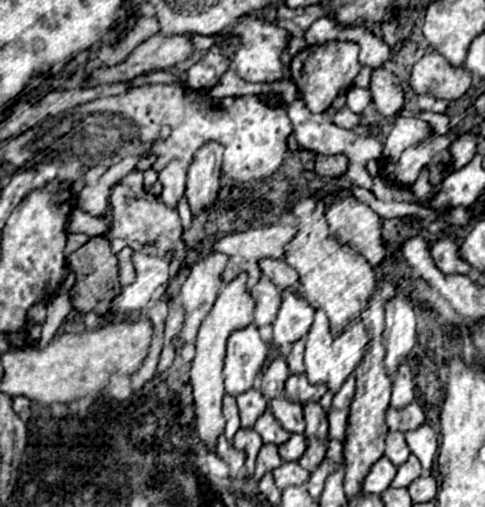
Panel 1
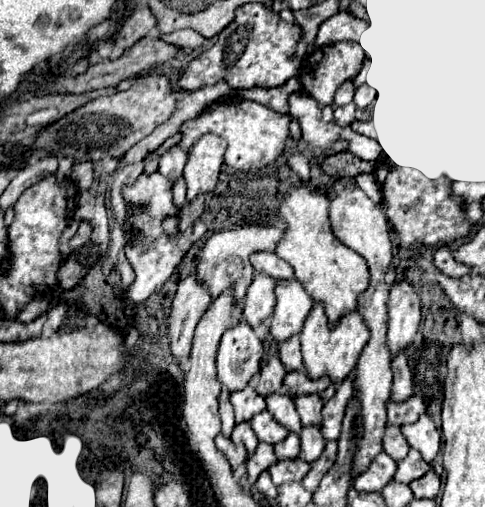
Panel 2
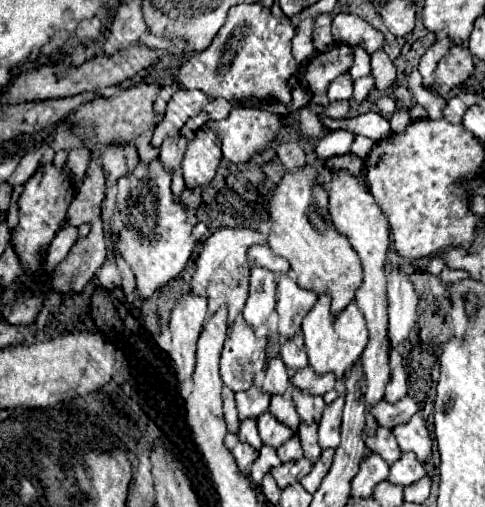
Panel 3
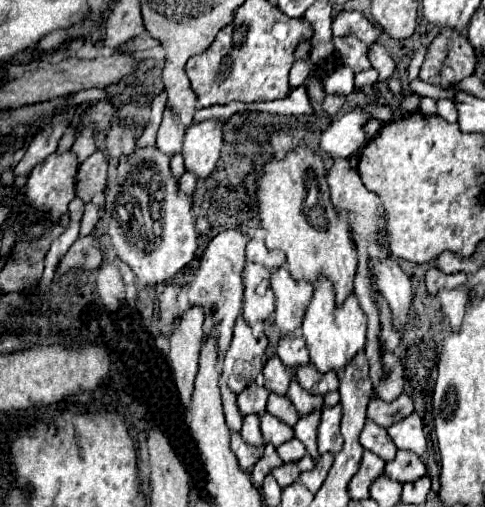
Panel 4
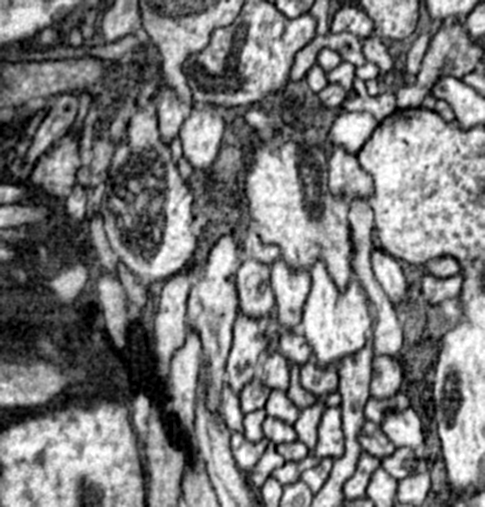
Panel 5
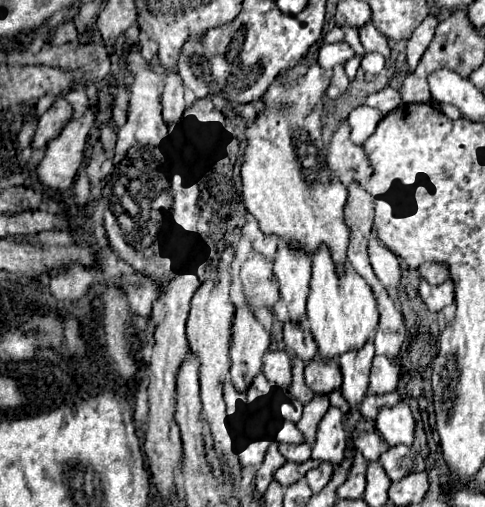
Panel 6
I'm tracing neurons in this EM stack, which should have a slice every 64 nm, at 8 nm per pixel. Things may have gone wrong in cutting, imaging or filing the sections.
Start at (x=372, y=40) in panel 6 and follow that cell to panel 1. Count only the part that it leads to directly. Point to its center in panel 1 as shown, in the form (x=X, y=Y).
(x=387, y=93)

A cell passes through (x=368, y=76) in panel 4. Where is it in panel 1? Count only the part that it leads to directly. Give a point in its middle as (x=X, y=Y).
(x=358, y=99)

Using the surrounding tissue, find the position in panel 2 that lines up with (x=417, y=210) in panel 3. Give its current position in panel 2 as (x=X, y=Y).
(x=420, y=211)

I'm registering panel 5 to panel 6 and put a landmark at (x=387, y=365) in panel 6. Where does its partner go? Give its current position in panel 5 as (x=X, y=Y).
(x=386, y=366)

